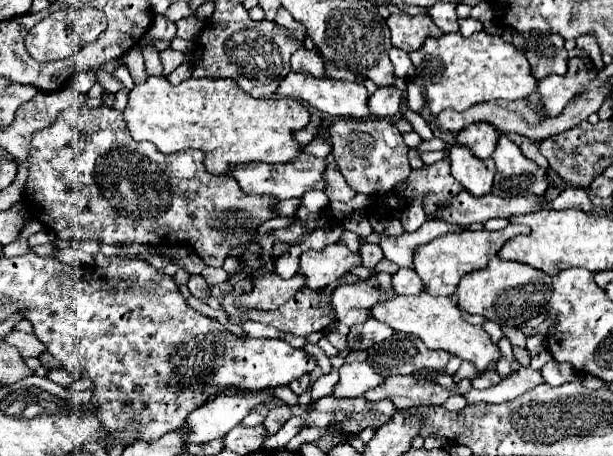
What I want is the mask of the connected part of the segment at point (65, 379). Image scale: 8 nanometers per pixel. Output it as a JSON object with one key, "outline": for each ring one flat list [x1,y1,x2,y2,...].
{"outline":[[51,369,47,374,47,378,52,380,52,382,67,388,70,386,71,382,75,379,79,379,80,372,74,372,74,374,69,374,64,369]]}

